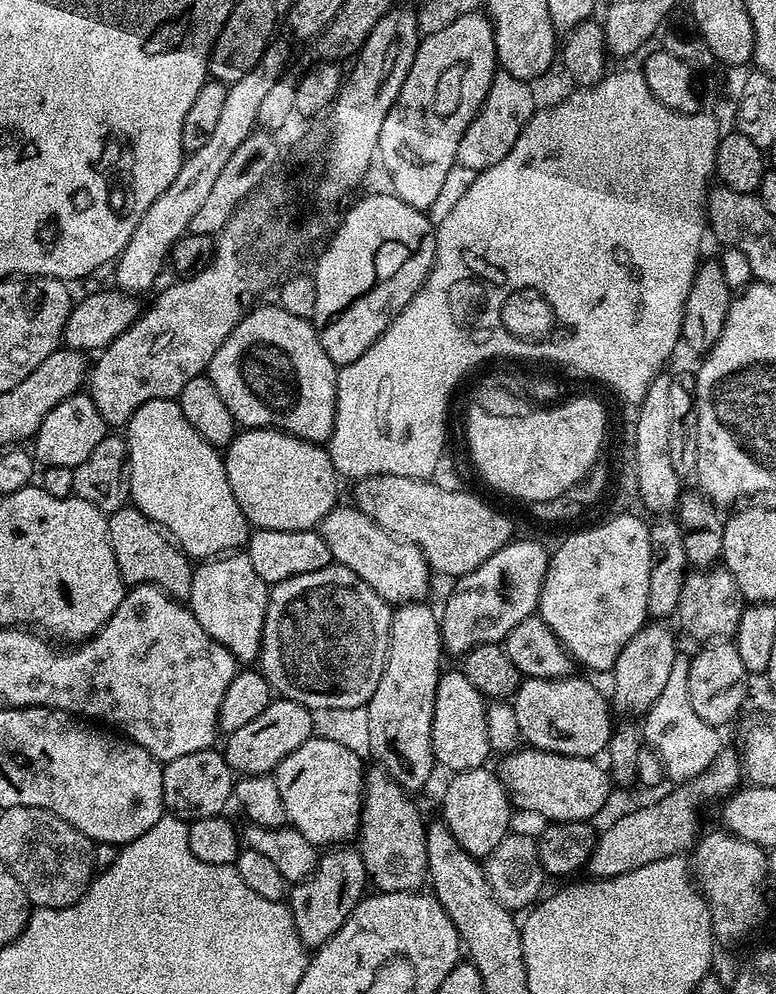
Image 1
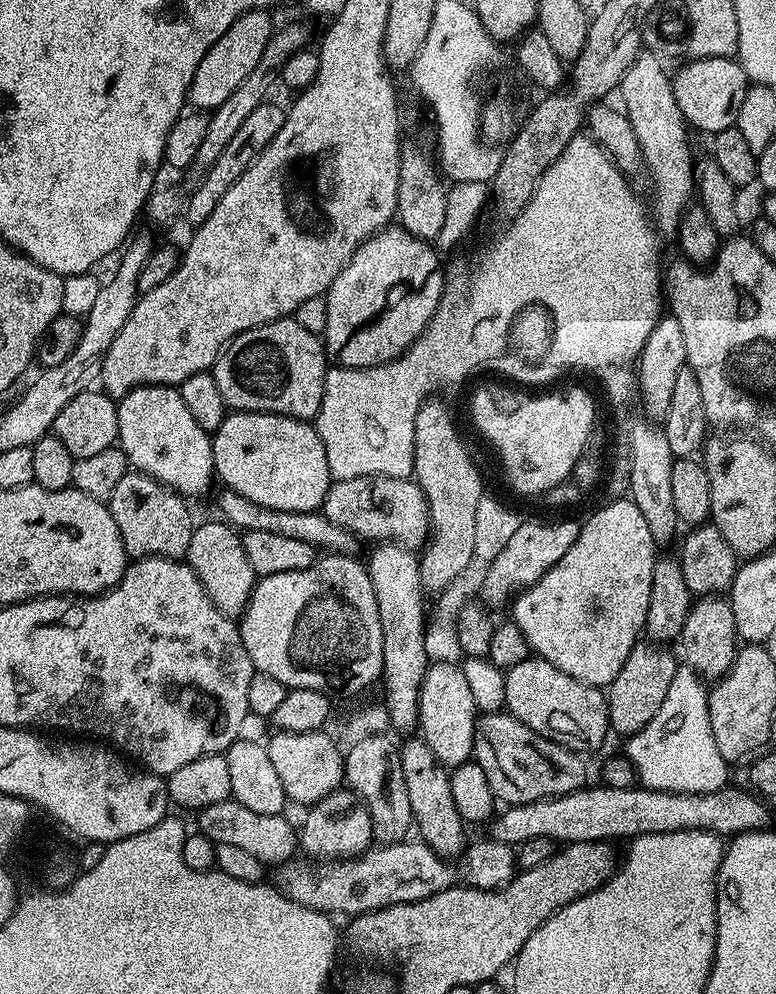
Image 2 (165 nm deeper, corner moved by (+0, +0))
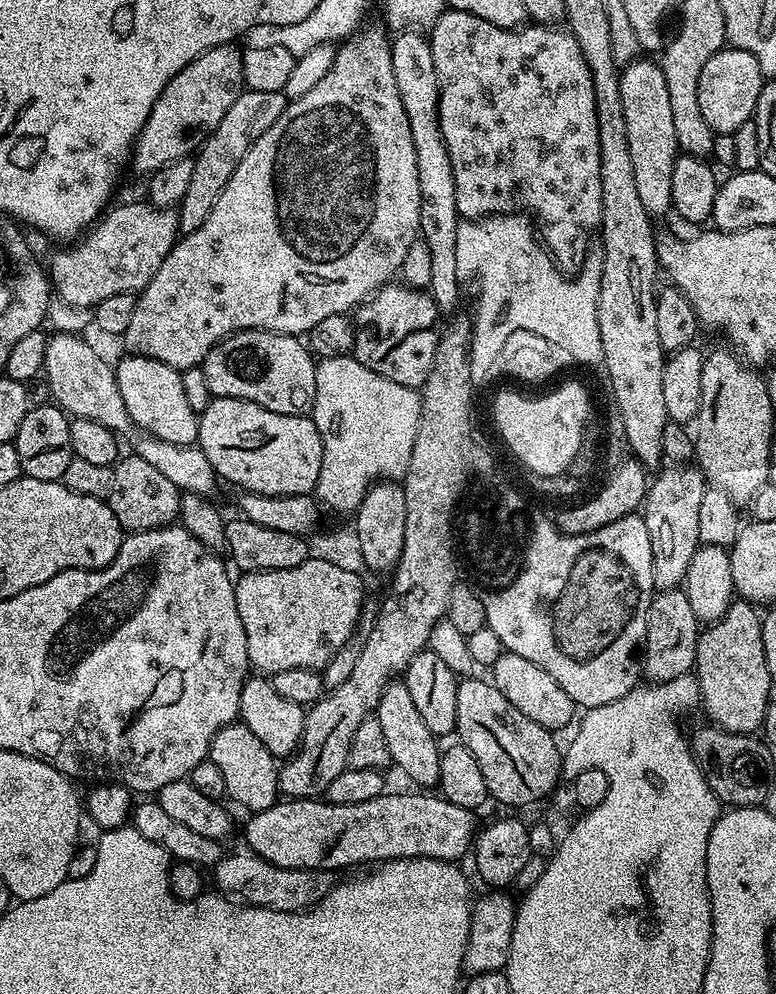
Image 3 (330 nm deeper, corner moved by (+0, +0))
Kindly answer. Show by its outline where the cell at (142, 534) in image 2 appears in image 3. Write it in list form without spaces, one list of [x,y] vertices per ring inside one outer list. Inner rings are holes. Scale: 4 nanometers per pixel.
[[[128,454],[116,461],[112,473],[114,482],[110,482],[110,494],[106,502],[110,510],[114,510],[114,518],[118,518],[125,533],[167,528],[177,523],[182,493],[174,486],[174,482],[170,482],[170,478],[166,478],[155,466],[150,466],[150,462]]]

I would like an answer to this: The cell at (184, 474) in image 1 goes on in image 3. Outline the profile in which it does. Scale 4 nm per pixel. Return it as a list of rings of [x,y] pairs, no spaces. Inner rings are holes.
[[[125,355],[125,360],[115,365],[118,394],[126,406],[126,414],[133,425],[141,432],[156,437],[163,444],[183,444],[192,446],[197,443],[196,435],[200,421],[198,413],[190,410],[186,402],[186,390],[182,390],[182,375],[177,369],[166,366],[145,356]]]

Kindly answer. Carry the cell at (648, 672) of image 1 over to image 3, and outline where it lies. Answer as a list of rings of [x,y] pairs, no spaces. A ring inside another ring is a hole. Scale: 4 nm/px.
[[[696,466],[668,467],[672,468],[665,467],[659,473],[661,476],[649,483],[642,505],[646,531],[650,534],[652,587],[656,590],[683,585],[686,570],[690,570],[690,558],[694,558],[696,549],[701,545],[698,509],[702,507],[702,494],[706,487],[704,474]]]

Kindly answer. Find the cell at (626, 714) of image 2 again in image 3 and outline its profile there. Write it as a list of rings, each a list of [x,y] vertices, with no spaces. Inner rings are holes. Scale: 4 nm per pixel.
[[[675,587],[657,591],[648,608],[646,638],[642,645],[643,675],[653,684],[665,684],[670,678],[692,672],[696,663],[697,635],[698,621],[690,607],[690,598],[686,598],[683,590]]]

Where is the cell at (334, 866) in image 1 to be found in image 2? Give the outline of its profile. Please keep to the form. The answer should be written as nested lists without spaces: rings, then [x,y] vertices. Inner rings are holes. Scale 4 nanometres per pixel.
[[[337,790],[326,798],[307,809],[304,821],[298,824],[298,844],[305,857],[316,862],[331,862],[333,860],[351,860],[353,856],[360,856],[367,852],[374,844],[372,819],[368,807],[360,800],[359,796],[351,790]]]

